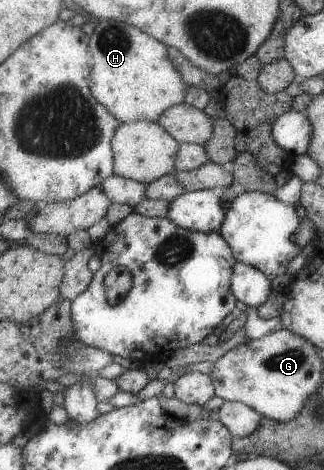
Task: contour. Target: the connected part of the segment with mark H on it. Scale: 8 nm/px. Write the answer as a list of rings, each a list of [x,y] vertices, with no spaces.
[[[109,19],[97,21],[90,49],[95,63],[91,90],[99,103],[122,123],[159,122],[165,111],[185,102],[188,85],[171,61],[169,49],[141,29]]]

